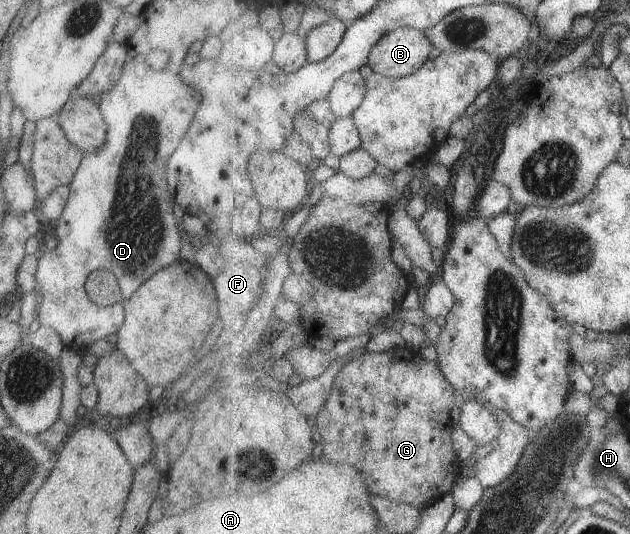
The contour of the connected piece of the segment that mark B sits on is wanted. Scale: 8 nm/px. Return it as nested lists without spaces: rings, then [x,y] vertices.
[[[398,28],[380,39],[372,49],[369,67],[388,77],[406,77],[420,71],[434,49],[424,30]]]

